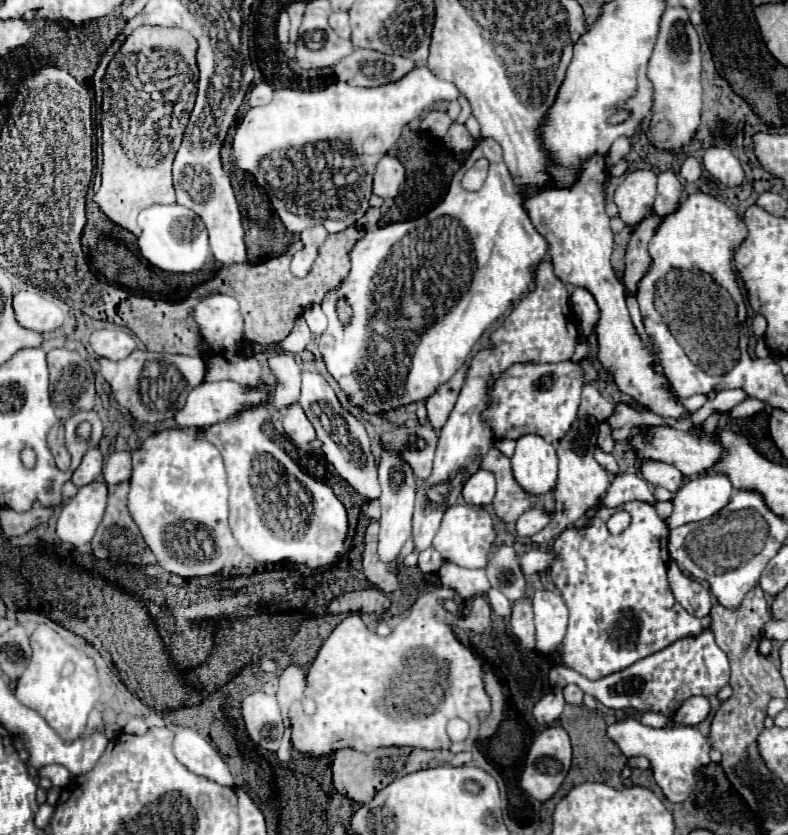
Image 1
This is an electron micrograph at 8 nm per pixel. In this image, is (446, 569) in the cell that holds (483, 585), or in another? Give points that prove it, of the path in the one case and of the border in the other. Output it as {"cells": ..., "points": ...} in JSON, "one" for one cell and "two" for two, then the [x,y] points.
{"cells":"one","points":[[467,575]]}

